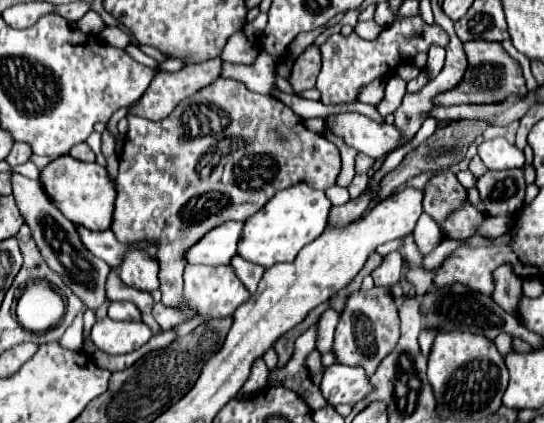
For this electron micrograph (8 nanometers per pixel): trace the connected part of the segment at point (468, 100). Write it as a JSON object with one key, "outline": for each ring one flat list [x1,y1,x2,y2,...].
{"outline":[[472,40,464,44,466,56,468,56,468,70,460,86,456,86,450,92,440,94,434,102,440,106,452,106,452,104,490,104,500,102,508,94,526,94,526,84,522,76,520,64,502,48,500,42,484,42,484,40]]}

